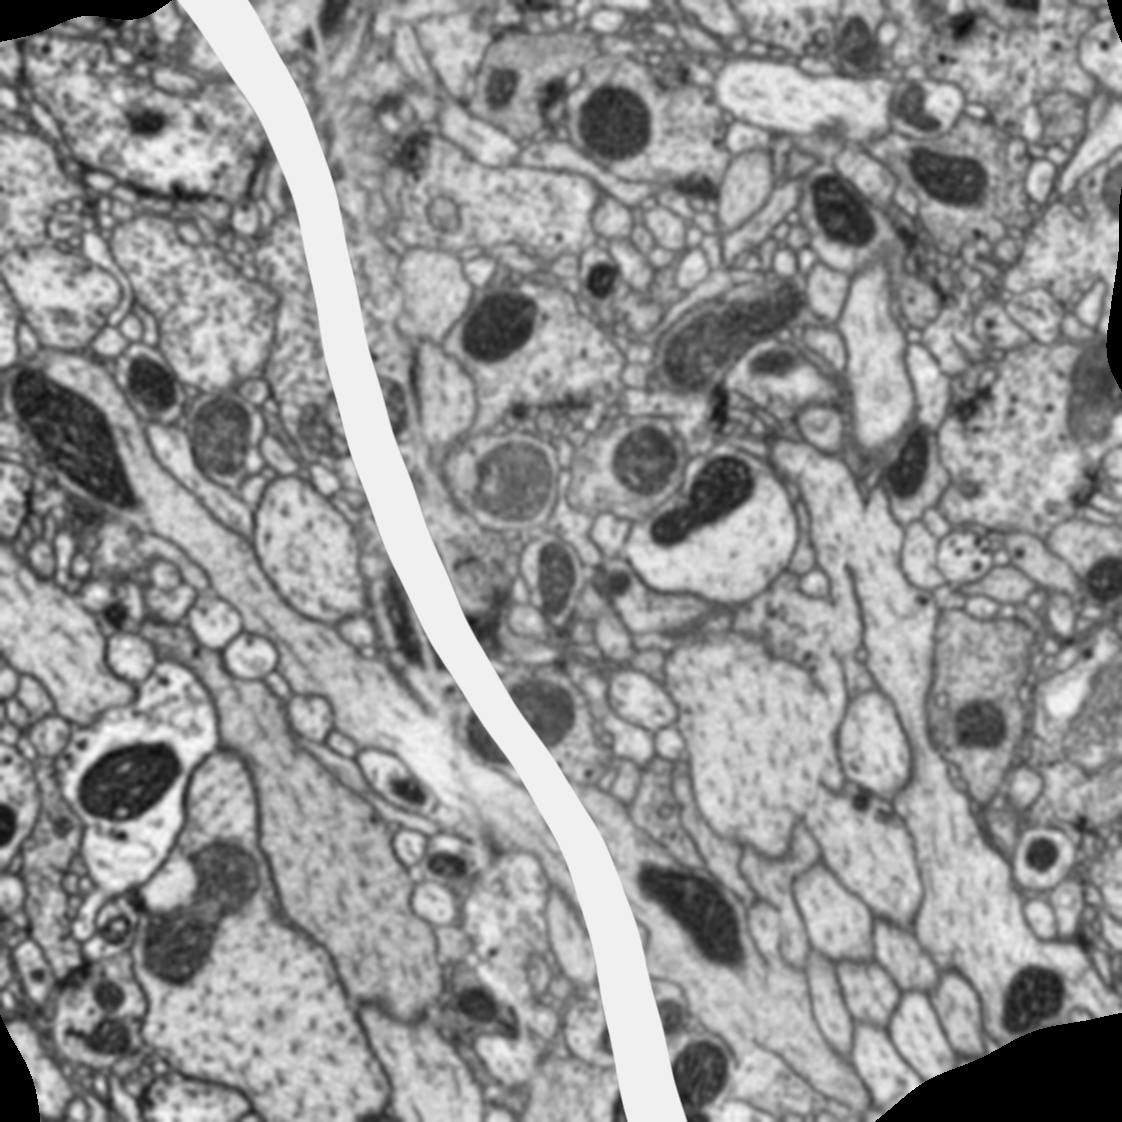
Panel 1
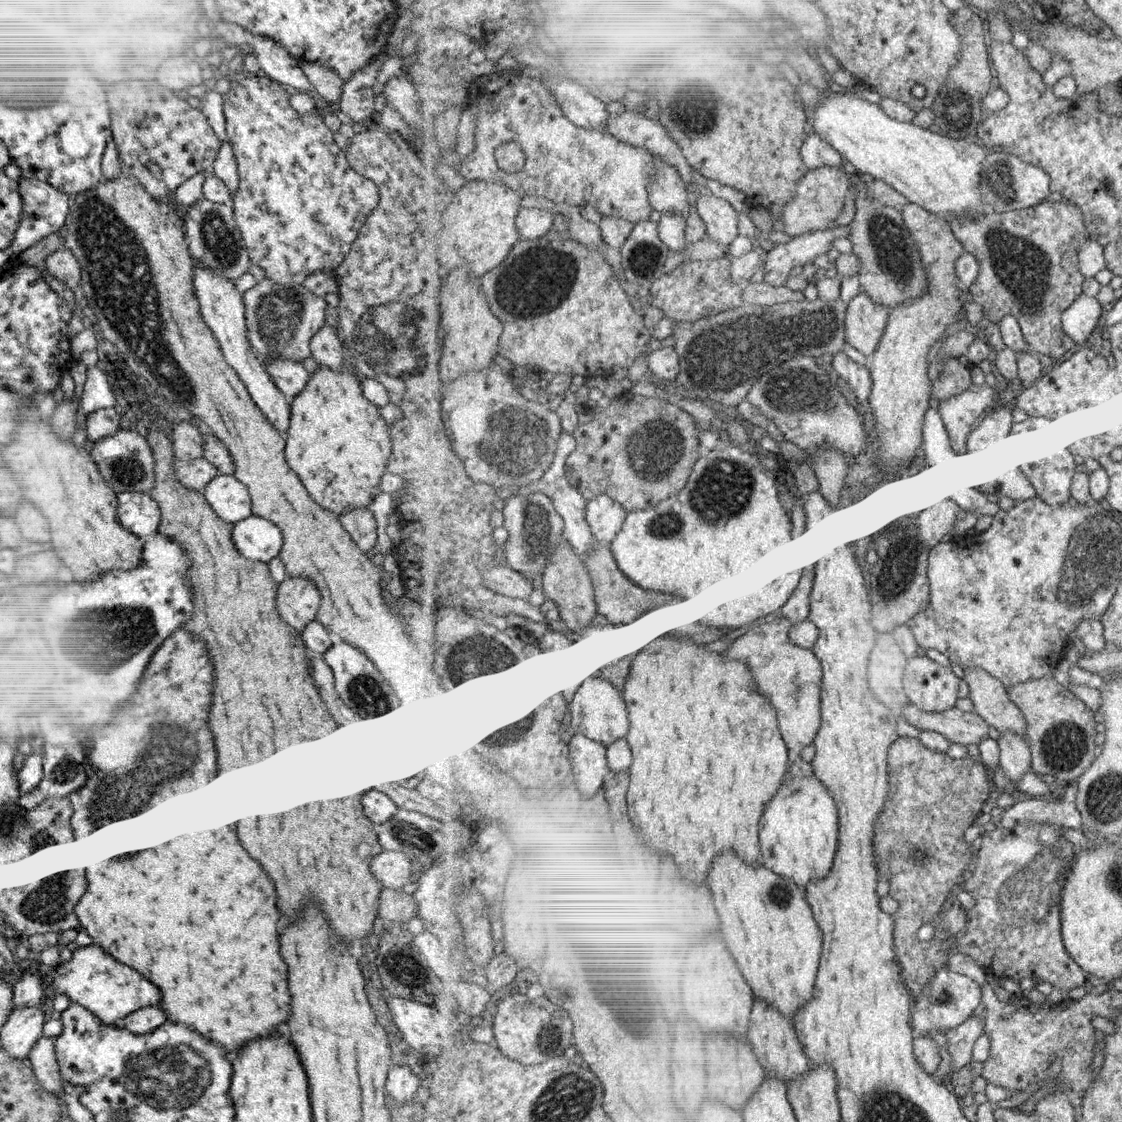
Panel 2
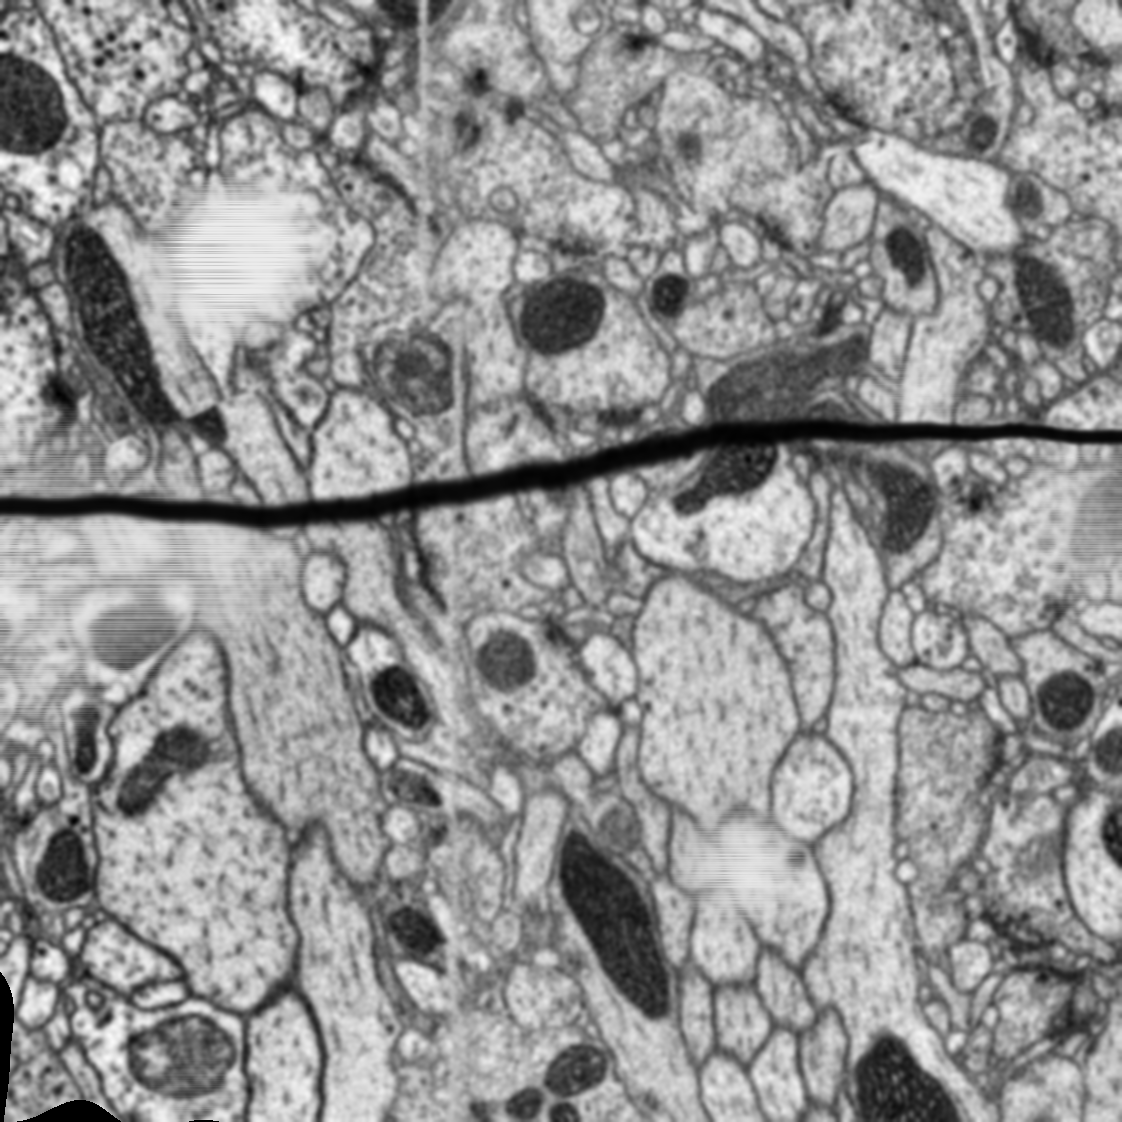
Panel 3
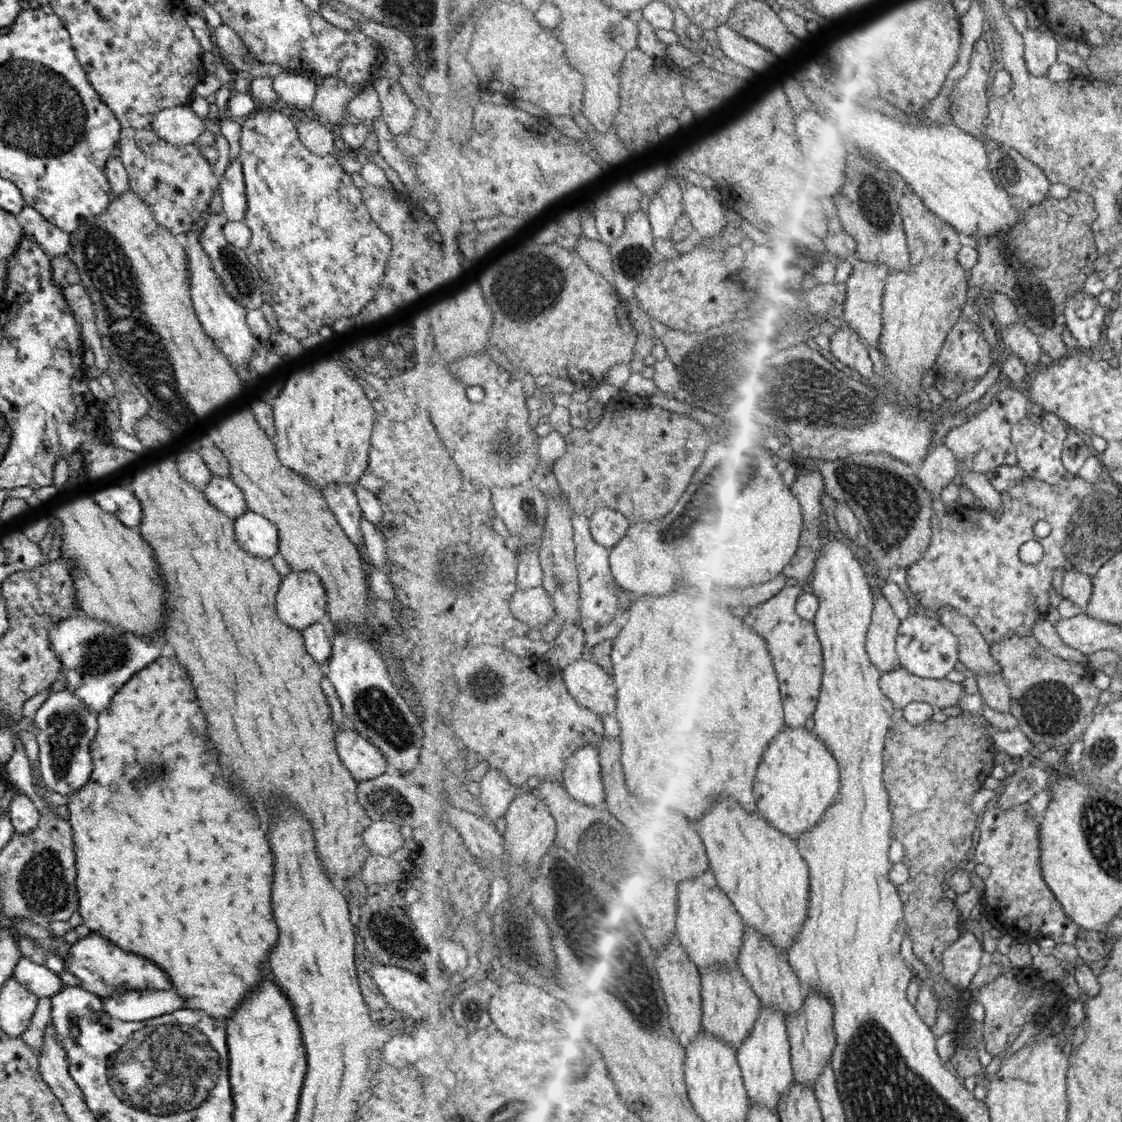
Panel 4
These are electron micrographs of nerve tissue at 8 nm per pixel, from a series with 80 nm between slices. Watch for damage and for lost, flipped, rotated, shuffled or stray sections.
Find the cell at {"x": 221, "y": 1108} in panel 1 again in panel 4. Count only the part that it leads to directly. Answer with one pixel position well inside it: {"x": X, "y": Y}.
{"x": 102, "y": 968}

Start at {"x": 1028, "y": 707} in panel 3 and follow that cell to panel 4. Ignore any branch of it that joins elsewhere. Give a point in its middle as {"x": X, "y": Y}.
{"x": 995, "y": 690}

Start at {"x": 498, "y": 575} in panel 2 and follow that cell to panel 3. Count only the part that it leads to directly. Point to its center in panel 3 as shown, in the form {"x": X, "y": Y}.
{"x": 553, "y": 573}

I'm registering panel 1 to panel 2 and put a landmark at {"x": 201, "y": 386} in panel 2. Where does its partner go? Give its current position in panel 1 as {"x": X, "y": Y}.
{"x": 163, "y": 512}

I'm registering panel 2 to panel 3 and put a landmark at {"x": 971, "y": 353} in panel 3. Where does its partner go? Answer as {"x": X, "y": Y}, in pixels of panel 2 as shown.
{"x": 948, "y": 330}

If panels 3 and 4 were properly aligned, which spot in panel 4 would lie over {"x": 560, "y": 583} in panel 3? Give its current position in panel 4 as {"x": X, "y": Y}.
{"x": 536, "y": 613}

